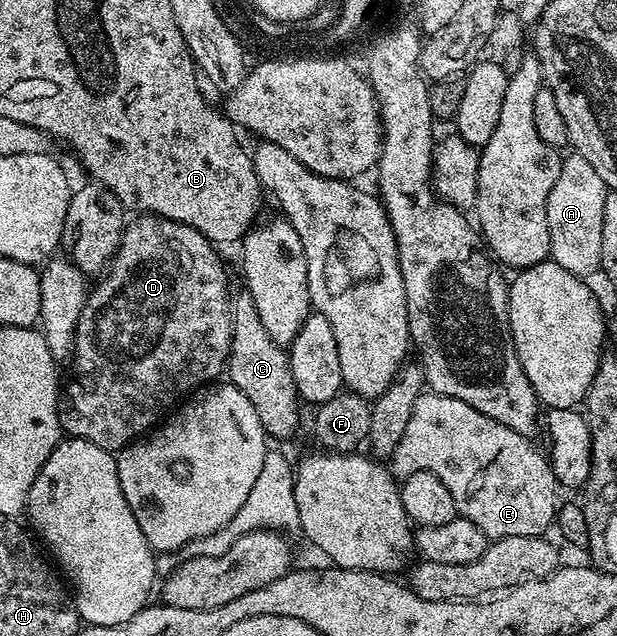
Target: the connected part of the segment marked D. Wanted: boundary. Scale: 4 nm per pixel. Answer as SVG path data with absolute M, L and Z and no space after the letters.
M143 213L132 219L135 220L132 223L130 220L124 226L118 251L112 257L105 274L96 282L100 283L96 287L94 284L90 288L87 303L83 306L83 312L79 318L79 330L75 333L75 350L73 352L75 376L68 383L66 380L65 406L59 413L60 428L70 438L84 439L112 453L122 451L127 444L133 443L136 439L148 434L188 394L186 391L190 387L199 389L212 381L218 380L226 372L227 358L231 355L233 295L232 292L227 292L227 271L223 268L223 263L219 260L218 253L215 252L218 251L216 244L212 243L210 239L207 239L197 229L172 219L166 219L160 215Z

